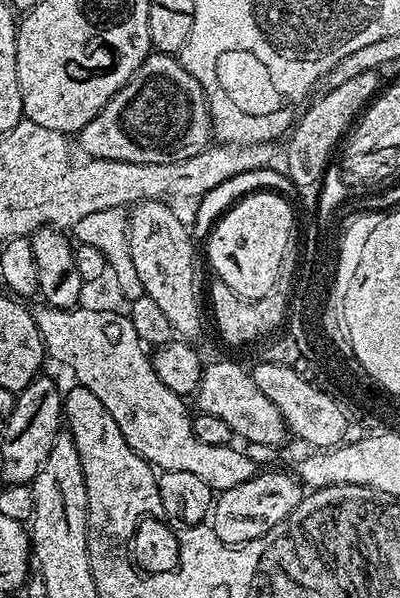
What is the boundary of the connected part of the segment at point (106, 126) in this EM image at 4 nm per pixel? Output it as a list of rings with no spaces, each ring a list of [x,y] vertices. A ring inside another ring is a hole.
[[[151,53],[138,66],[134,76],[106,102],[102,112],[96,117],[92,117],[92,121],[88,121],[88,125],[84,125],[82,131],[77,132],[76,143],[81,154],[91,159],[111,159],[112,161],[128,161],[129,163],[179,163],[188,157],[196,157],[196,153],[205,151],[212,143],[212,120],[210,107],[206,104],[206,94],[200,83],[196,81],[196,77],[192,77],[192,73],[188,73],[188,69],[184,69],[184,65],[175,56]]]

